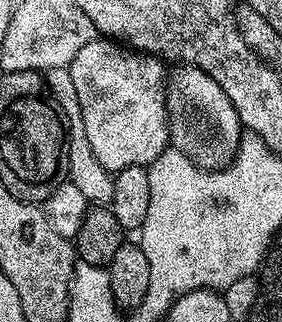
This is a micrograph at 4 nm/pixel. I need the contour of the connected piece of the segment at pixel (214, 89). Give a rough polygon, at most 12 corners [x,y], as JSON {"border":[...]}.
{"border":[[206,71],[166,83],[169,146],[208,171],[234,162],[244,128]]}

